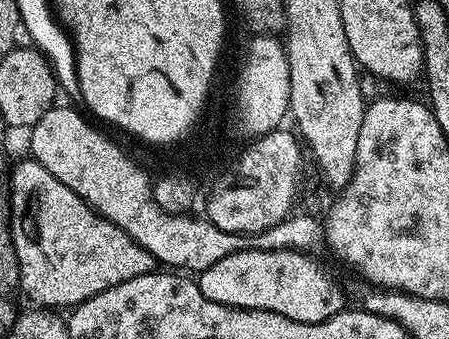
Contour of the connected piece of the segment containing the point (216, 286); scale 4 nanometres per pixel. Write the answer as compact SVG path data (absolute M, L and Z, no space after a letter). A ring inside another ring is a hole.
M242 250L199 273L198 283L210 302L230 308L266 310L282 314L282 318L290 318L294 322L326 322L346 308L339 286L324 273L316 258L306 252Z

